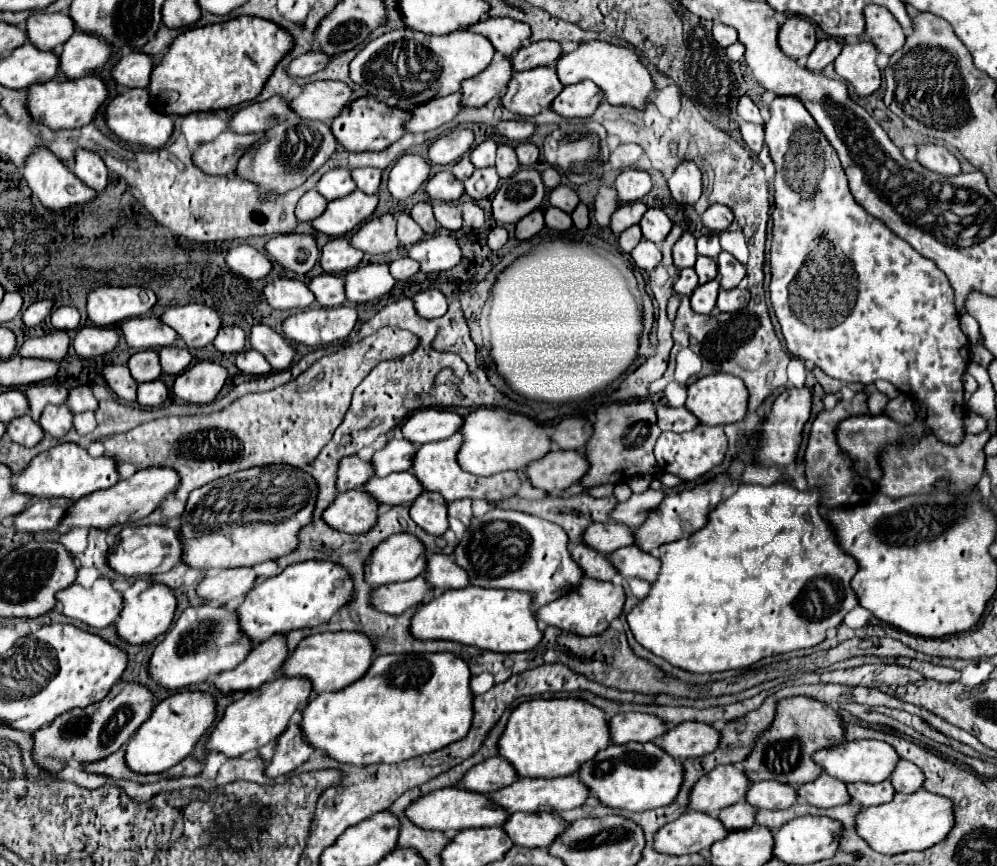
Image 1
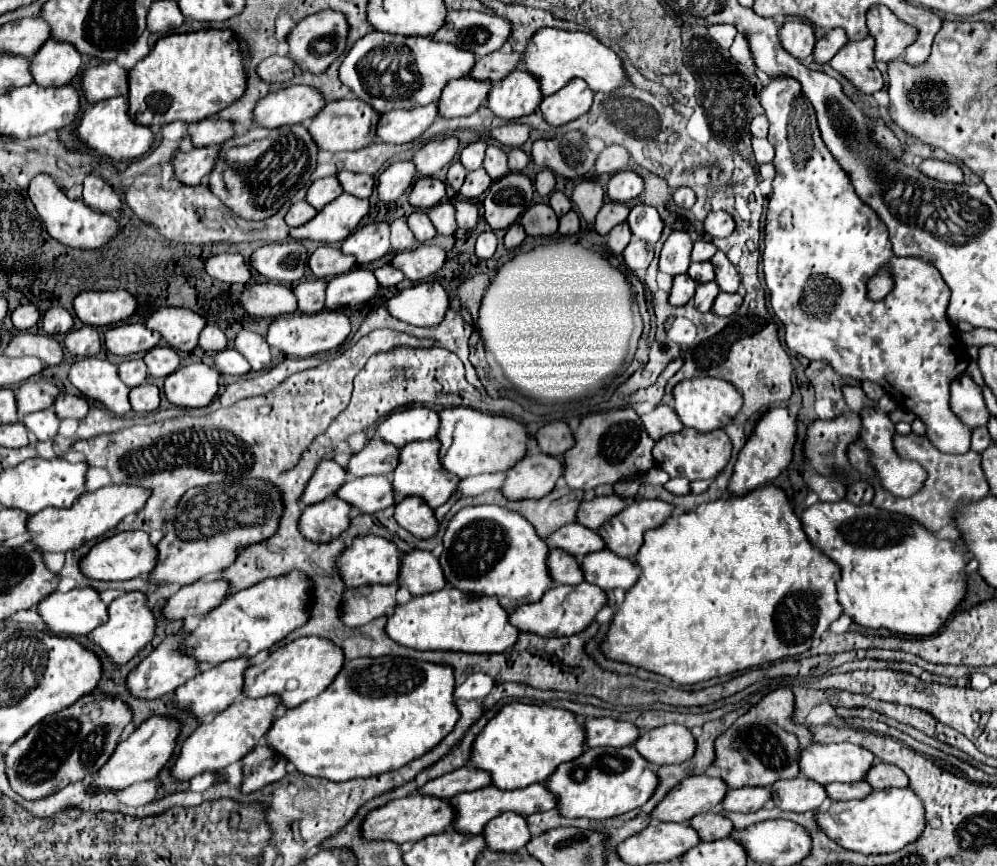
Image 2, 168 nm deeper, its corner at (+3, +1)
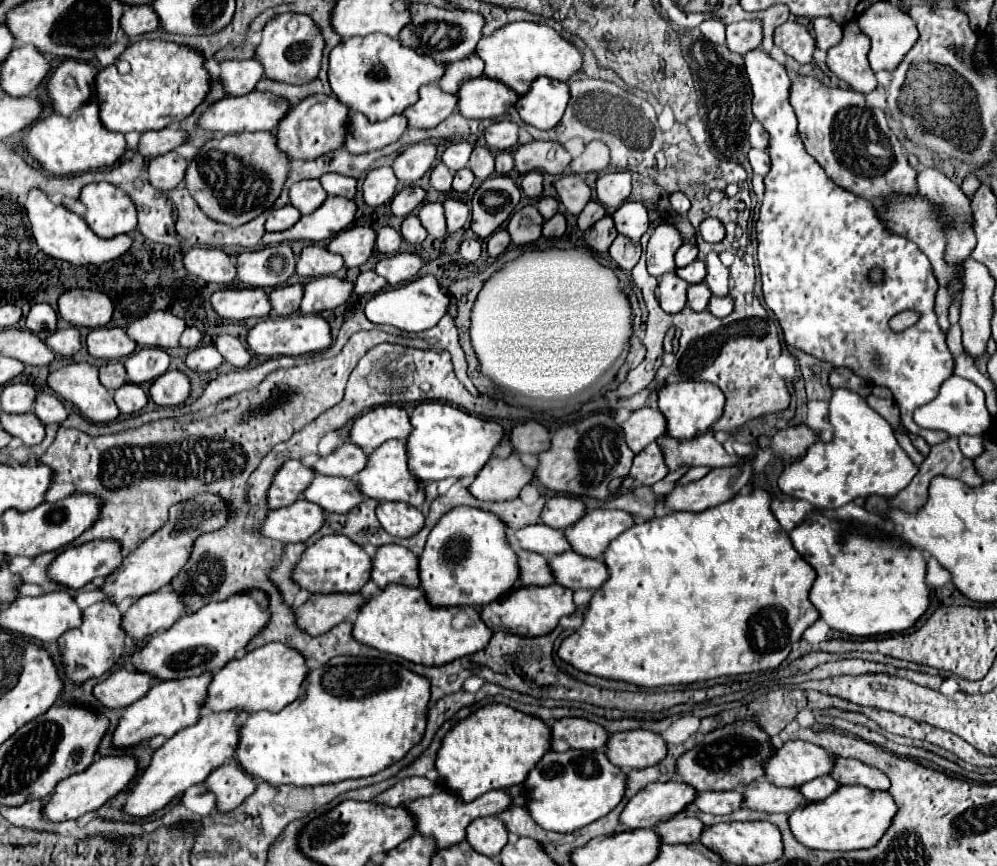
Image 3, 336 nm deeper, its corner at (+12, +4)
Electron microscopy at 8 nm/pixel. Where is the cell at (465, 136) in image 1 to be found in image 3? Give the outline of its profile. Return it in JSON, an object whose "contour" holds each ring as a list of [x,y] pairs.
{"contour":[[[414,144],[408,146],[392,164],[396,178],[404,184],[412,184],[420,180],[436,160],[436,146],[432,144]]]}

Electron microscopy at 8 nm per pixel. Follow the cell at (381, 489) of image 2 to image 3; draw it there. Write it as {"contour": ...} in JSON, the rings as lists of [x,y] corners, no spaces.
{"contour":[[[316,476],[312,484],[304,490],[302,498],[318,504],[324,512],[346,514],[362,502],[362,492],[352,484],[352,480],[336,476]]]}

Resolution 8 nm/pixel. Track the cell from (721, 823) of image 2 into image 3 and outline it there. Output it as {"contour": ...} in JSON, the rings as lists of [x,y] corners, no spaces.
{"contour":[[[676,814],[674,818],[656,824],[654,830],[660,836],[662,844],[692,844],[700,840],[704,824],[698,818]]]}

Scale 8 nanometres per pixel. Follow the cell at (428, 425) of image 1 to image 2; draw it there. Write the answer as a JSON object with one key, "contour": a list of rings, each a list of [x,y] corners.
{"contour":[[[407,407],[403,411],[391,413],[379,427],[377,433],[383,441],[405,447],[405,443],[435,439],[441,419],[435,409],[429,407]]]}

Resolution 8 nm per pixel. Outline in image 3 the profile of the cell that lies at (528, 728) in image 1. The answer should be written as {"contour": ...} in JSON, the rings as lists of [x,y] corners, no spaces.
{"contour":[[[504,704],[482,706],[444,736],[434,762],[438,784],[444,784],[448,792],[464,802],[472,802],[490,790],[508,790],[524,782],[532,764],[548,752],[548,728],[542,720]]]}

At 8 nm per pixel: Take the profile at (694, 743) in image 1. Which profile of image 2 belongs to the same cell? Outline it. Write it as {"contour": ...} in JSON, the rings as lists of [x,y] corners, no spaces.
{"contour":[[[663,725],[643,733],[635,747],[641,751],[641,755],[645,755],[645,759],[649,759],[653,767],[661,767],[689,761],[695,755],[697,739],[683,725]]]}

